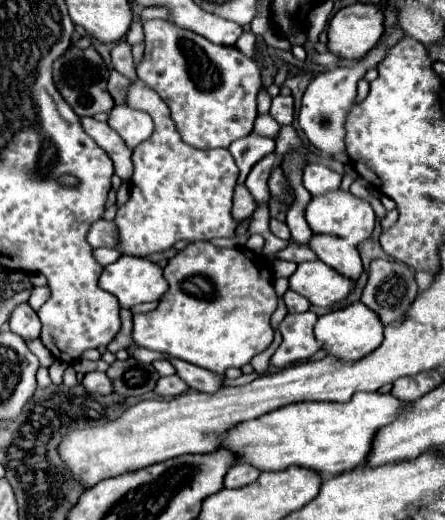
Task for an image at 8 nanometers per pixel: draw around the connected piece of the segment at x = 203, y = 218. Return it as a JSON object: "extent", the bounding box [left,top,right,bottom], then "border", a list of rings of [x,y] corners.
{"extent":[115,78,241,256],"border":[[[139,78],[131,82],[127,96],[125,96],[125,104],[151,114],[155,122],[155,130],[151,138],[147,138],[143,144],[139,144],[133,150],[135,172],[131,180],[131,196],[129,196],[129,202],[117,210],[117,216],[115,216],[115,224],[119,230],[119,244],[117,244],[119,252],[135,254],[135,256],[151,256],[151,254],[169,250],[179,240],[213,240],[221,236],[233,236],[235,228],[241,222],[231,216],[231,196],[233,196],[233,188],[239,176],[239,168],[231,152],[227,148],[197,150],[193,146],[187,146],[179,138],[173,126],[167,104],[159,98],[159,94],[153,88],[149,88]]]}

